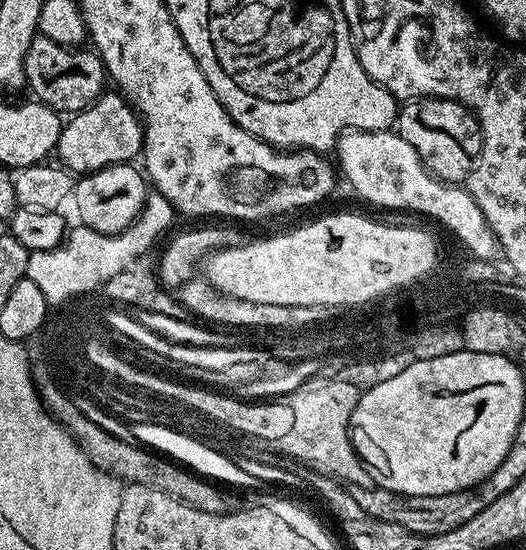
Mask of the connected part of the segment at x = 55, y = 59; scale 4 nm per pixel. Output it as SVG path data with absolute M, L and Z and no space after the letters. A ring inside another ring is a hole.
M38 33L25 57L25 82L32 98L58 113L76 113L94 103L106 90L107 72L96 50L85 50L55 45L51 37Z

